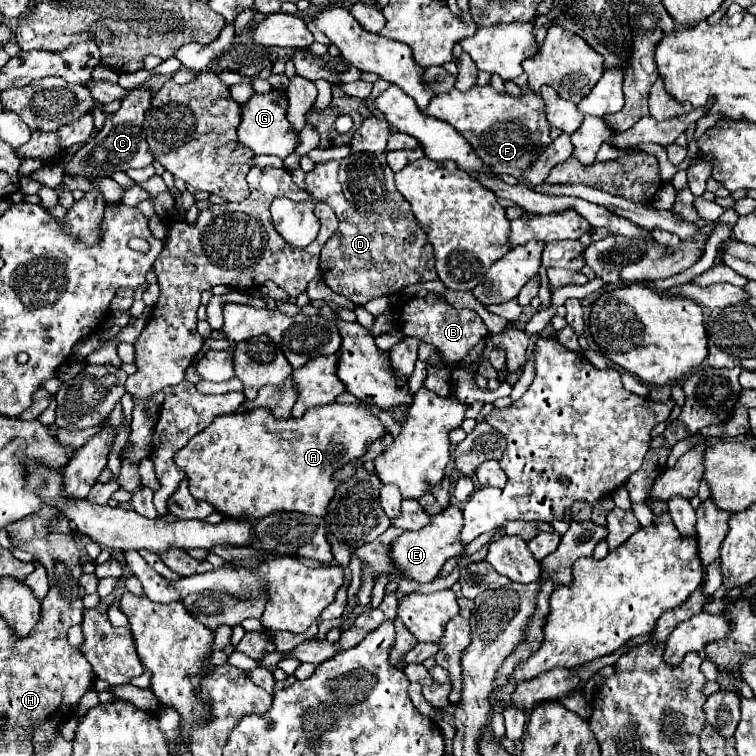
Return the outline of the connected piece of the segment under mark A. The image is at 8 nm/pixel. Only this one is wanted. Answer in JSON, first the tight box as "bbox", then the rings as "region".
{"bbox":[175,404,385,520],"region":[[[327,404],[327,406],[321,406],[321,408],[309,408],[309,412],[303,416],[303,418],[287,418],[287,420],[275,420],[265,408],[257,408],[253,412],[245,412],[245,414],[225,414],[225,416],[217,416],[213,420],[213,424],[209,428],[205,428],[203,432],[199,432],[195,438],[189,440],[189,444],[179,450],[175,454],[175,464],[187,474],[187,480],[189,480],[189,490],[193,494],[195,500],[205,500],[209,502],[217,512],[221,512],[225,518],[237,518],[237,520],[245,520],[247,516],[251,518],[265,518],[269,514],[275,514],[275,512],[301,512],[301,514],[311,514],[311,516],[319,516],[323,518],[327,514],[327,506],[329,506],[329,500],[333,498],[335,494],[335,484],[331,480],[331,474],[345,462],[353,460],[353,458],[359,458],[365,454],[365,446],[371,442],[371,440],[377,440],[381,434],[385,432],[385,426],[373,416],[369,414],[363,406],[357,406],[357,404]]]}

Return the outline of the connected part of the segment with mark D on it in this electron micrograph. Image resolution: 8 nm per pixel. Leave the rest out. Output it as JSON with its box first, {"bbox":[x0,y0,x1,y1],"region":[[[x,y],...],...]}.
{"bbox":[305,152,437,306],"region":[[[357,152],[357,154],[349,154],[343,160],[319,162],[311,172],[307,172],[305,184],[307,184],[305,190],[315,200],[327,202],[339,220],[337,232],[329,238],[329,242],[321,250],[321,264],[319,264],[321,276],[333,292],[343,294],[355,306],[363,306],[371,298],[391,296],[399,292],[403,286],[437,278],[433,266],[435,256],[431,244],[427,242],[427,234],[415,220],[409,202],[397,192],[391,168],[387,164],[381,164],[379,156]]]}

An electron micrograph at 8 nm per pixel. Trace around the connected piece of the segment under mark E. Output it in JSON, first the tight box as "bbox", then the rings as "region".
{"bbox":[389,506,463,582],"region":[[[449,506],[445,508],[441,514],[431,518],[431,524],[427,524],[425,528],[417,530],[417,532],[403,532],[397,540],[393,540],[389,554],[391,560],[399,572],[399,576],[415,580],[415,582],[431,582],[443,568],[443,564],[453,558],[459,556],[463,552],[463,544],[459,544],[459,532],[463,526],[463,514],[459,510],[459,506]]]}

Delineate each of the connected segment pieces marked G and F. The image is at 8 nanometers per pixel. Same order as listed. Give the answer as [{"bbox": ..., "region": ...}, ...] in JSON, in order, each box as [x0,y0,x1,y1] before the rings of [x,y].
[{"bbox":[237,90,299,158],"region":[[[271,90],[267,94],[255,92],[247,102],[241,104],[241,124],[237,128],[237,142],[241,146],[251,148],[255,154],[273,154],[279,158],[287,158],[299,144],[299,138],[291,132],[291,124],[285,112],[287,96],[283,92],[279,90]]]},{"bbox":[423,86,549,180],"region":[[[475,86],[469,92],[453,88],[447,94],[435,96],[423,114],[451,124],[473,146],[477,156],[491,168],[493,174],[511,174],[519,180],[519,172],[539,156],[539,148],[549,144],[549,122],[543,112],[543,100],[537,92],[523,90],[521,100],[509,94],[499,94],[491,86]]]}]

